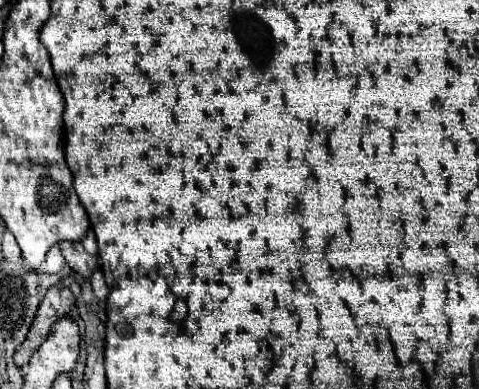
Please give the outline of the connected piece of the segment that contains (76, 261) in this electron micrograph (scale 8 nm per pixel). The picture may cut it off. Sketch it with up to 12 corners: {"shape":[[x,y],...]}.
{"shape":[[59,243],[69,267],[89,277],[97,257],[81,243]]}

